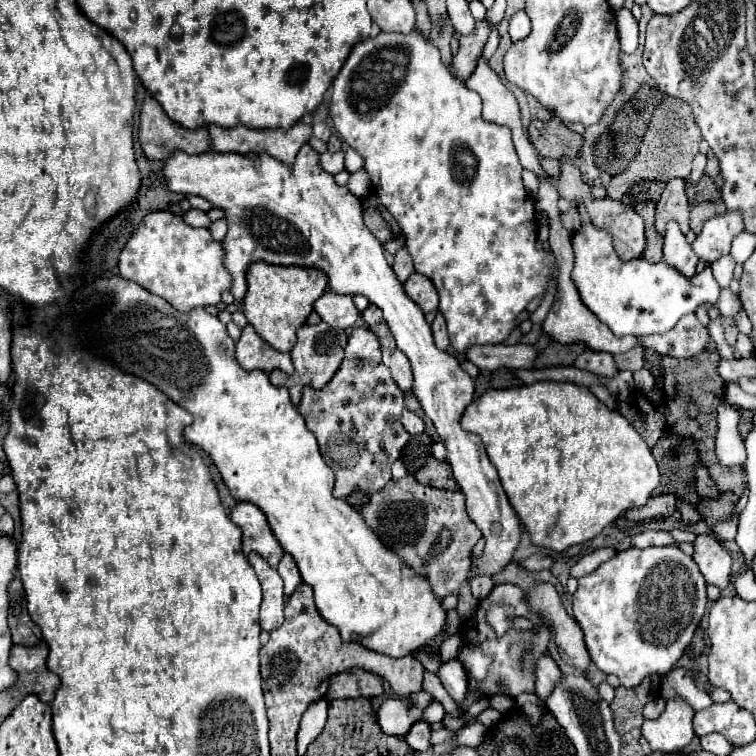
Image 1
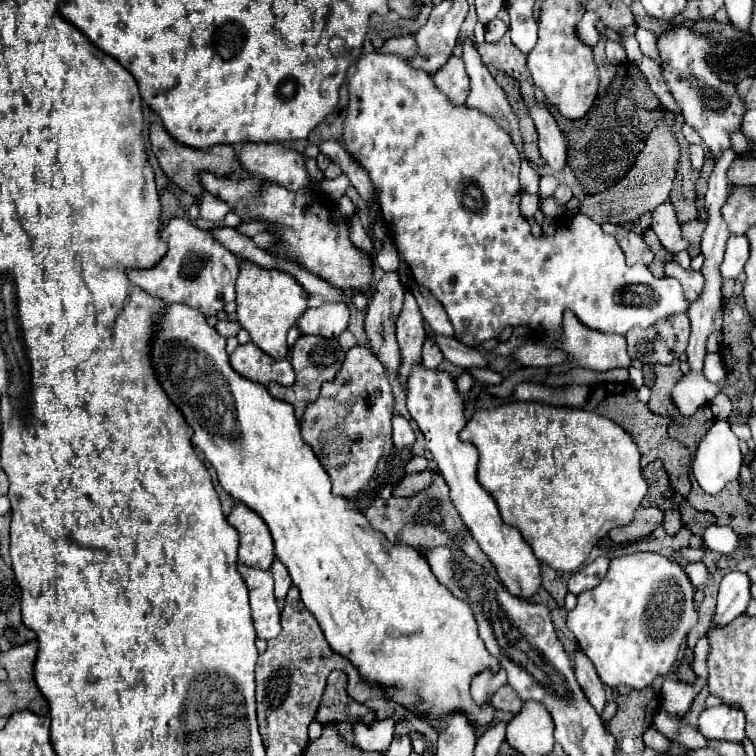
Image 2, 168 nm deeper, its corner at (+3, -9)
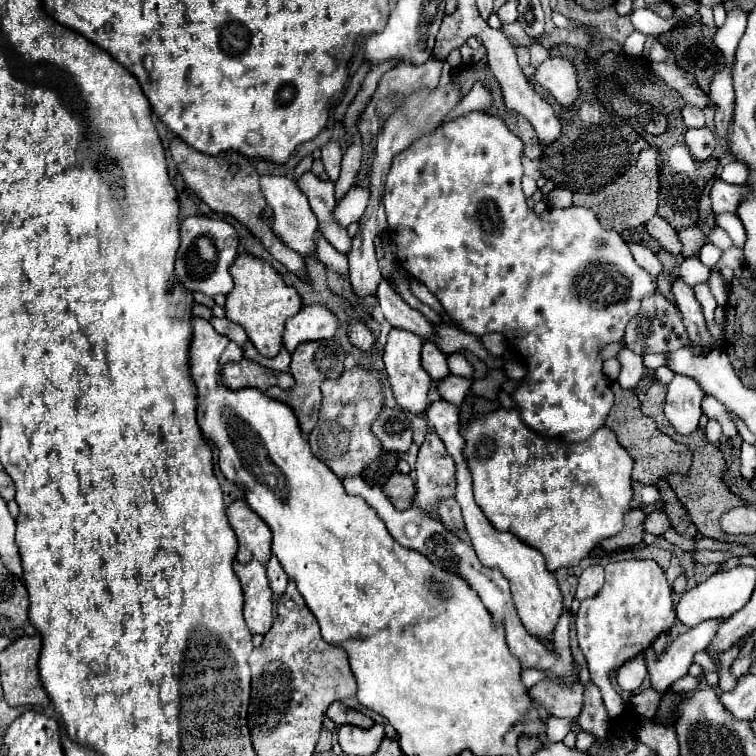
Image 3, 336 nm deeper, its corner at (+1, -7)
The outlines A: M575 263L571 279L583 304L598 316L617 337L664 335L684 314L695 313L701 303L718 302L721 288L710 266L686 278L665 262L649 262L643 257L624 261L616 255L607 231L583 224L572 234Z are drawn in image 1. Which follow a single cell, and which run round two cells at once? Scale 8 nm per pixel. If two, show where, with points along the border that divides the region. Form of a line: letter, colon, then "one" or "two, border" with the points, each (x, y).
A: one

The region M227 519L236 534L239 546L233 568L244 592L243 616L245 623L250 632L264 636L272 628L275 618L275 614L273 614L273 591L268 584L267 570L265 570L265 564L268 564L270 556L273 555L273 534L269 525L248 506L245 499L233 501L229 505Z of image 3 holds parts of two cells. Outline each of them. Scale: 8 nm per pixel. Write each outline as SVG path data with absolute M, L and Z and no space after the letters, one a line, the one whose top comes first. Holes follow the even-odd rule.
M245 499L233 501L229 505L227 519L239 546L236 561L245 564L257 560L262 565L268 564L273 555L273 534L269 525L248 506Z
M257 560L250 563L234 563L234 572L244 592L243 616L248 630L253 634L266 635L274 622L273 591L268 584L265 565Z

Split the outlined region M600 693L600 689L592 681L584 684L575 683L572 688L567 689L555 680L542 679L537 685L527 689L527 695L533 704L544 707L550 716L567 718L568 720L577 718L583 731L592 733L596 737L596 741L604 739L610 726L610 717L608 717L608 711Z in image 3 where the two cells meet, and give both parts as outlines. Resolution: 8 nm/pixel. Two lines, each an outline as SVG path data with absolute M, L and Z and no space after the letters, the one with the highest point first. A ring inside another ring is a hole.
M542 679L537 685L527 689L527 695L533 704L544 707L550 716L568 720L577 718L583 706L581 682L567 689L555 680Z
M592 681L583 684L583 706L577 717L583 731L592 733L596 741L604 739L610 726L610 717L600 693Z

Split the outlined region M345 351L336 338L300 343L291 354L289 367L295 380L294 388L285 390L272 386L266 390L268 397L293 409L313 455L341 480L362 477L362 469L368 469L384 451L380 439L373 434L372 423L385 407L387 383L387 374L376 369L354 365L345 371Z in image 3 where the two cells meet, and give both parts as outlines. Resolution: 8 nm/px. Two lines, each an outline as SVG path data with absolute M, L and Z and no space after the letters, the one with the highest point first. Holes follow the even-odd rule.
M336 338L320 340L320 341L305 341L300 343L299 347L291 354L291 362L289 372L294 377L295 385L290 390L279 389L275 386L269 387L266 390L266 395L284 403L293 409L293 414L297 417L297 423L300 424L300 430L304 436L308 436L318 421L318 413L321 405L322 393L321 384L325 379L337 379L344 372L344 352L339 340Z
M354 365L337 379L325 379L321 384L318 421L306 438L313 455L326 464L338 479L362 477L362 469L368 469L371 462L384 451L380 439L373 434L372 423L385 407L386 383L387 374L382 371Z

